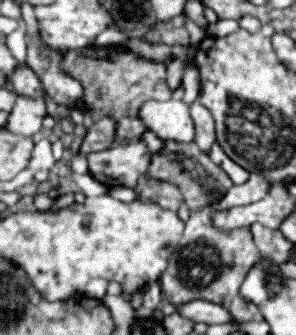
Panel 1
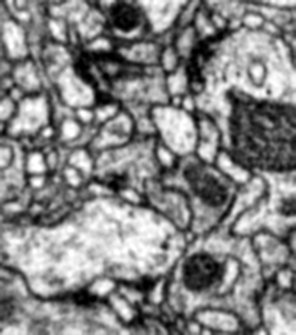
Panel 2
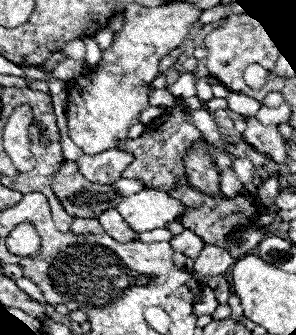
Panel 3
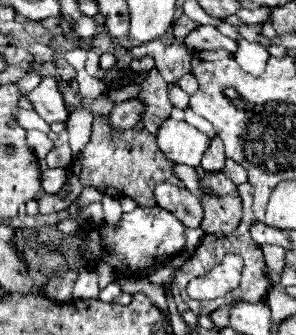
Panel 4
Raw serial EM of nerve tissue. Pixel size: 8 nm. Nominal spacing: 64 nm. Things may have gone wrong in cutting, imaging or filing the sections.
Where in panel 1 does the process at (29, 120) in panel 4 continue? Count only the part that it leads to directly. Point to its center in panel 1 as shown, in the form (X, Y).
(4, 100)

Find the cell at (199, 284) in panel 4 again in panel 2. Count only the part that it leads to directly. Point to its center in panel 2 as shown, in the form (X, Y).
(231, 268)

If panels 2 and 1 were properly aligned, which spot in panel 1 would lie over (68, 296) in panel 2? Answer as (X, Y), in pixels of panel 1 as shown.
(65, 296)

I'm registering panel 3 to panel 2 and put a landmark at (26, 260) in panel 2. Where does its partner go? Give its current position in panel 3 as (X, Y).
(163, 23)

